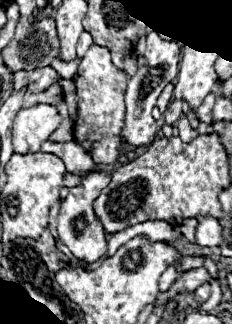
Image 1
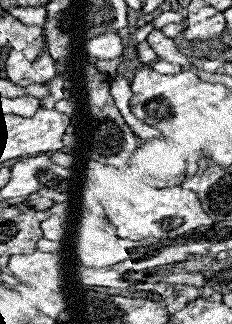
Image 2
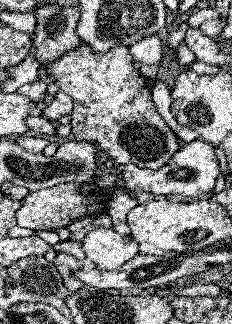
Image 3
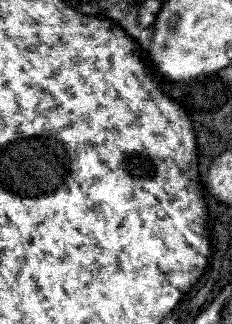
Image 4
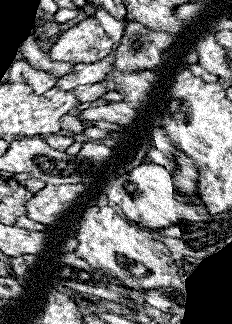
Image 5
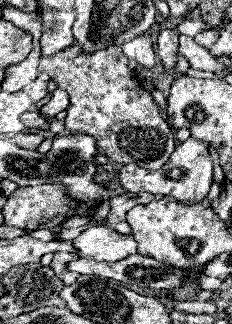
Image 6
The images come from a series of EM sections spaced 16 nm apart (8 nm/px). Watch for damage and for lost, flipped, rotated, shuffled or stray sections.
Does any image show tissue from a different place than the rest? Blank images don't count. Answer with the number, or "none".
4

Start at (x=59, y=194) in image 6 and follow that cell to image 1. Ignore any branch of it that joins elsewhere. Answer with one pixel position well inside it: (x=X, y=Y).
(x=99, y=86)

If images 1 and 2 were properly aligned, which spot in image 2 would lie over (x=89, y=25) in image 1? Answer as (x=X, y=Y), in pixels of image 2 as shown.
(x=31, y=245)

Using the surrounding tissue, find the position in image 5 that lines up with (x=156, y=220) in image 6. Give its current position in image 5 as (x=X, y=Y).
(x=101, y=226)

